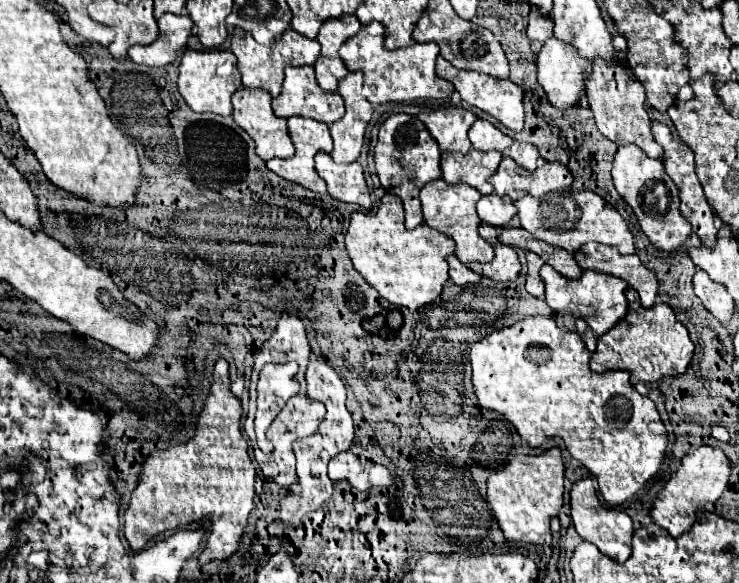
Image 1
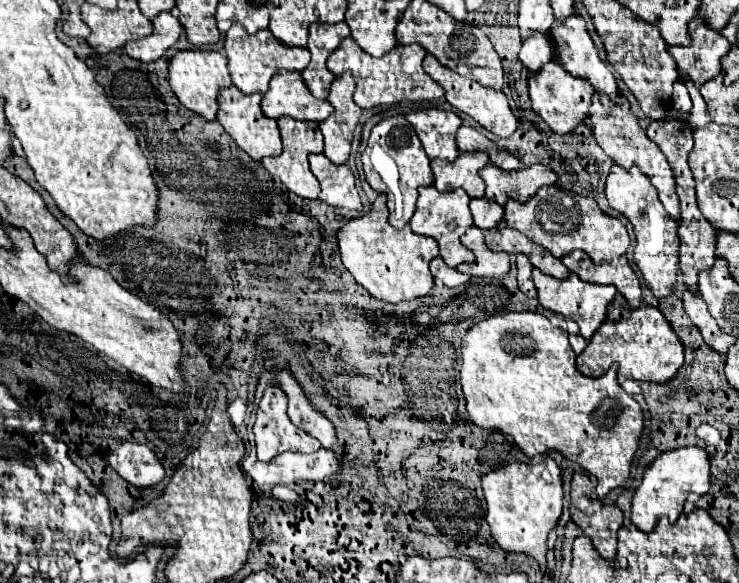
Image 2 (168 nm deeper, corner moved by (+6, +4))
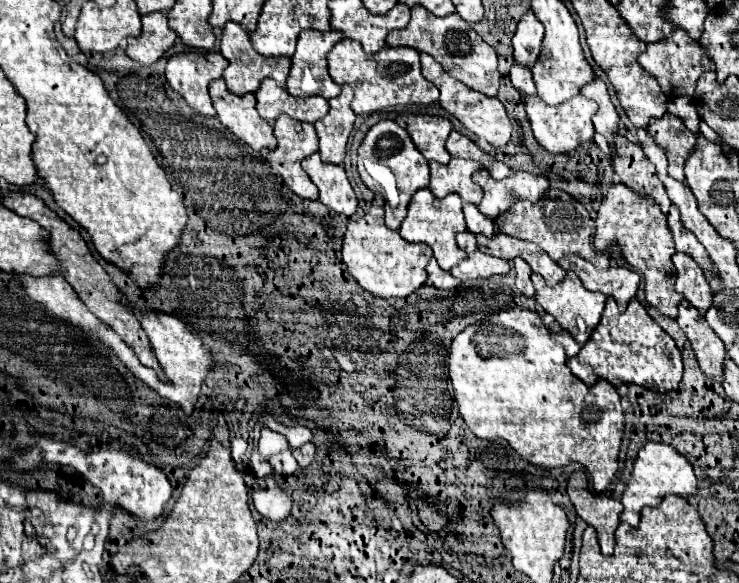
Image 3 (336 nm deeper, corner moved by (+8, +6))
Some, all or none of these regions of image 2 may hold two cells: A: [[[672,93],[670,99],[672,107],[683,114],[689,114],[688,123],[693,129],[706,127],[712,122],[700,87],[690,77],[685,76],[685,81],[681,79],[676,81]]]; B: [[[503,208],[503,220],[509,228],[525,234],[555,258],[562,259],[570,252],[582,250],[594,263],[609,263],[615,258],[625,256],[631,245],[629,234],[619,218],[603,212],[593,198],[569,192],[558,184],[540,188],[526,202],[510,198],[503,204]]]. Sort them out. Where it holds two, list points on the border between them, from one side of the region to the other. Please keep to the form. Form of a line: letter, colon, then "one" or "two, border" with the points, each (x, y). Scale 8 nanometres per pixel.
A: two, border (684, 81), (692, 102), (689, 113)
B: one

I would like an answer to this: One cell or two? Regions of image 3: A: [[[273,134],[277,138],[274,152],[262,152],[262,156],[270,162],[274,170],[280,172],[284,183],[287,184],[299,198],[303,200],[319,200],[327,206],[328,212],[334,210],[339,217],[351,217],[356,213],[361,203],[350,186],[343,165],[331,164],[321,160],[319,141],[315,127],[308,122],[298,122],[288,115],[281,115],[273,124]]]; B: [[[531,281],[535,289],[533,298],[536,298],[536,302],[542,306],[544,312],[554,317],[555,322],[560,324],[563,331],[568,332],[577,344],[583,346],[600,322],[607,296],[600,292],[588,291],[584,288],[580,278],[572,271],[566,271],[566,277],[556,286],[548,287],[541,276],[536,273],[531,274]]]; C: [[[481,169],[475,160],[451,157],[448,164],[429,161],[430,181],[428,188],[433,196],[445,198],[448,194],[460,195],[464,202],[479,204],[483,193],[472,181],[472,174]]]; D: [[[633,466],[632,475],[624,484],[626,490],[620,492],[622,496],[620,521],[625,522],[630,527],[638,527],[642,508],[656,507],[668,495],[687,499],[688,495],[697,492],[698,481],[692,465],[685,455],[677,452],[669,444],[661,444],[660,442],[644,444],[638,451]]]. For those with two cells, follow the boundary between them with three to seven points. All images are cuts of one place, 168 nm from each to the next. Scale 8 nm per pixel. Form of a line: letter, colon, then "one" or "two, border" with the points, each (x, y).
A: two, border (318, 152), (311, 153), (300, 163), (303, 171), (316, 187), (318, 199)
B: one
C: one
D: one

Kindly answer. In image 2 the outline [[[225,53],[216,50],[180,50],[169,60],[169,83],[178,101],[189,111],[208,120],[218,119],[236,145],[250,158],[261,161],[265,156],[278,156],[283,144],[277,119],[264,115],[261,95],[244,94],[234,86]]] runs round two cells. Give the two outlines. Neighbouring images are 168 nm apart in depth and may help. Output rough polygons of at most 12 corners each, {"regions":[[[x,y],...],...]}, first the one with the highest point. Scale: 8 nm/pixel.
{"regions":[[[180,50],[169,60],[178,101],[217,119],[233,85],[225,53]],[[218,93],[218,122],[255,161],[283,152],[259,94]]]}

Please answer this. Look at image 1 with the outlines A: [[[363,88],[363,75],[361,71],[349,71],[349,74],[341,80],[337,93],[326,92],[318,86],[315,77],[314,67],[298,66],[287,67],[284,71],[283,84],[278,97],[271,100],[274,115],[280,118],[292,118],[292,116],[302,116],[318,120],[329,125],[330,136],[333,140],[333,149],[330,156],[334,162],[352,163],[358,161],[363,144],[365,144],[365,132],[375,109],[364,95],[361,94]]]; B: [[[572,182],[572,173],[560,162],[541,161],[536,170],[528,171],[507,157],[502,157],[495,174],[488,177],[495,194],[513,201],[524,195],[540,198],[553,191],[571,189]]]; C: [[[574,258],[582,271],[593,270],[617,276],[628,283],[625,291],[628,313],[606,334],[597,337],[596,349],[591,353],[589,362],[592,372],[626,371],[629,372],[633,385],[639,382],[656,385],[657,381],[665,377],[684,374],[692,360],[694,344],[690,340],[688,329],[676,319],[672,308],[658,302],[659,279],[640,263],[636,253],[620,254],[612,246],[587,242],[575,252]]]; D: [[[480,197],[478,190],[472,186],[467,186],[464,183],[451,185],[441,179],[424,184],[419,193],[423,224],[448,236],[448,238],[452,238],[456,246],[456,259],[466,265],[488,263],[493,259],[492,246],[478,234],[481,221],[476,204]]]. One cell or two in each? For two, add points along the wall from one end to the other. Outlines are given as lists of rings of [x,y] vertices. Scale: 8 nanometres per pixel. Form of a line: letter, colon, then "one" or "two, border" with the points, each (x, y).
A: two, border (337, 92), (343, 100), (344, 113), (329, 125)
B: one
C: two, border (628, 287), (630, 286), (636, 292), (639, 303), (643, 307), (658, 302)
D: one

